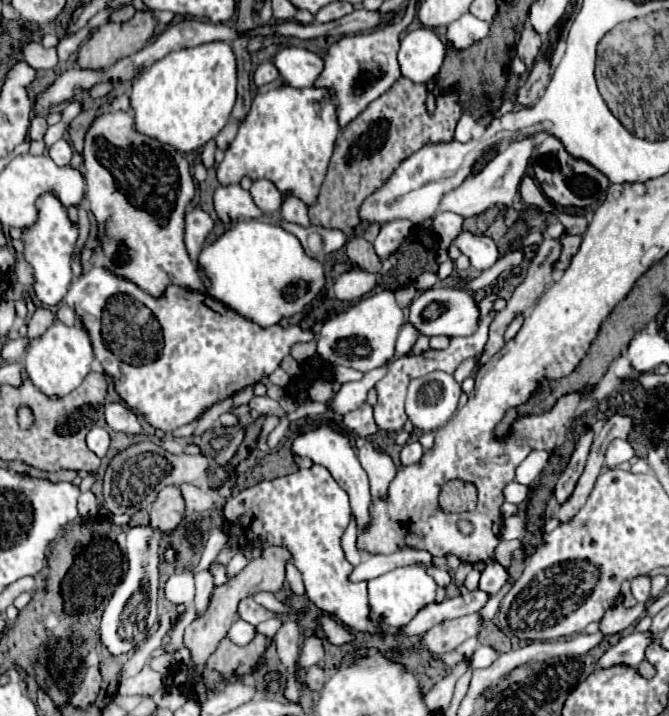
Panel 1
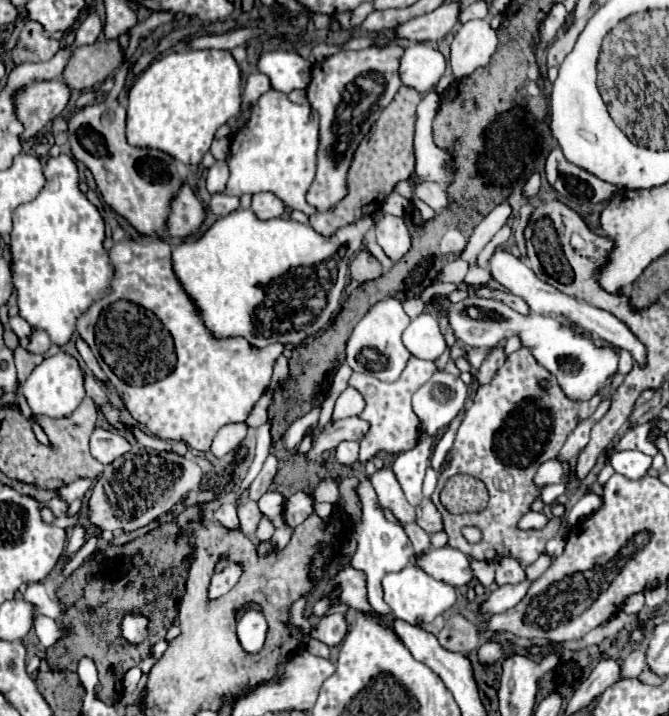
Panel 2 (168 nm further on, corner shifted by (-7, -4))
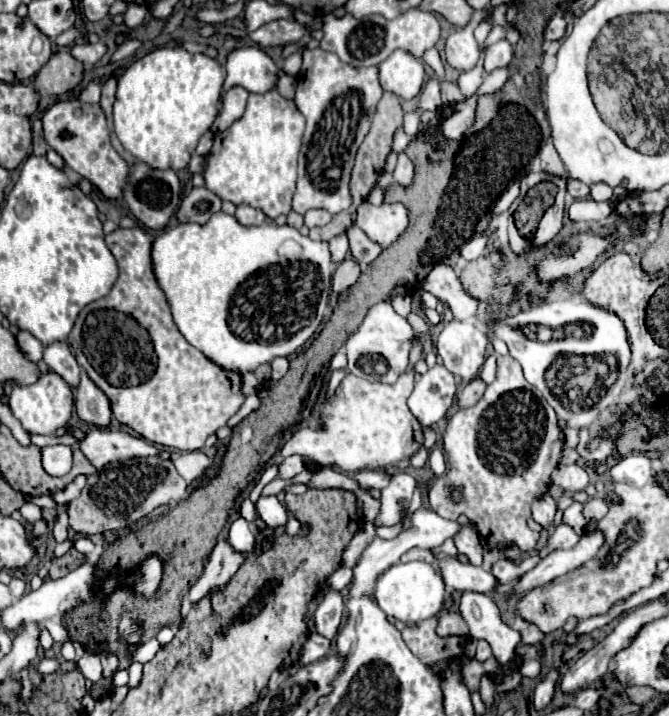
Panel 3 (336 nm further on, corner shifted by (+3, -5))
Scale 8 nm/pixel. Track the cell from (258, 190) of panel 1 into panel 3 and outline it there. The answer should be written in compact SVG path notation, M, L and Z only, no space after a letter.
M238 205L234 217L238 219L240 225L244 227L252 227L252 225L262 225L266 221L266 215L254 207L248 207L248 205Z

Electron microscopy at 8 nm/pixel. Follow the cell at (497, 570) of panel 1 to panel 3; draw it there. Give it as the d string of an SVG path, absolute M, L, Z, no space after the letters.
M528 557L526 561L522 561L520 565L516 565L516 563L508 561L508 559L500 559L500 561L494 563L494 567L492 567L492 575L494 575L500 583L510 583L512 579L524 575L524 573L526 573L528 569L532 569L532 567L534 567L534 563L532 563L530 557Z

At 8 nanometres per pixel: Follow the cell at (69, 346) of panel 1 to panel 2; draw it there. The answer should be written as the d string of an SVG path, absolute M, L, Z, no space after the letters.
M60 350L58 354L48 356L42 364L38 364L32 370L32 374L28 376L28 380L22 386L22 394L26 396L30 408L36 416L46 414L52 418L62 418L62 416L72 414L86 394L82 374L84 374L84 370L80 366L80 362L74 356L70 356L68 352Z

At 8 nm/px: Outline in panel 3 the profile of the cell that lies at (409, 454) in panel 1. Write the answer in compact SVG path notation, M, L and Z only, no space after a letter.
M360 471L352 479L358 483L358 489L370 493L372 489L384 489L390 483L390 475L384 471Z

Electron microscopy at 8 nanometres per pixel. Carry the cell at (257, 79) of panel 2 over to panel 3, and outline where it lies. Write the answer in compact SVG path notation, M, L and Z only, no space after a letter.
M234 87L234 89L228 89L224 91L224 97L222 97L222 111L218 113L214 125L212 125L212 131L218 133L218 131L224 131L228 129L236 119L240 119L244 115L244 109L246 109L246 99L248 99L248 91L242 89L242 87Z

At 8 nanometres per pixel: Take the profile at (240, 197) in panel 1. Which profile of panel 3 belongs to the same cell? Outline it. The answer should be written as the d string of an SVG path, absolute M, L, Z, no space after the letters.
M194 187L178 205L176 219L178 223L208 223L208 217L216 211L220 211L220 197L206 187Z

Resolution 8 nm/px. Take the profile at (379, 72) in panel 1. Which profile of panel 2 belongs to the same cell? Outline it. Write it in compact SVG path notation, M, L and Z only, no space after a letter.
M370 46L364 50L344 50L314 64L312 82L306 94L310 106L320 114L320 148L316 178L306 200L316 206L318 212L330 210L346 196L346 172L354 150L402 86L398 74L402 54L404 48L398 46Z

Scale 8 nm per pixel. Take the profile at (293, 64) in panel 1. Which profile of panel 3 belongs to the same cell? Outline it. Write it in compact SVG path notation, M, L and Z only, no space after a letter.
M240 47L226 57L226 89L244 87L250 93L266 93L276 79L276 63L258 47Z

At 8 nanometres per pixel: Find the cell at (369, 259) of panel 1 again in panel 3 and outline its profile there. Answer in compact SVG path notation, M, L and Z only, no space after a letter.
M344 259L336 271L334 271L334 277L332 277L332 301L336 303L338 301L338 295L346 289L350 289L360 277L360 267L354 259Z

